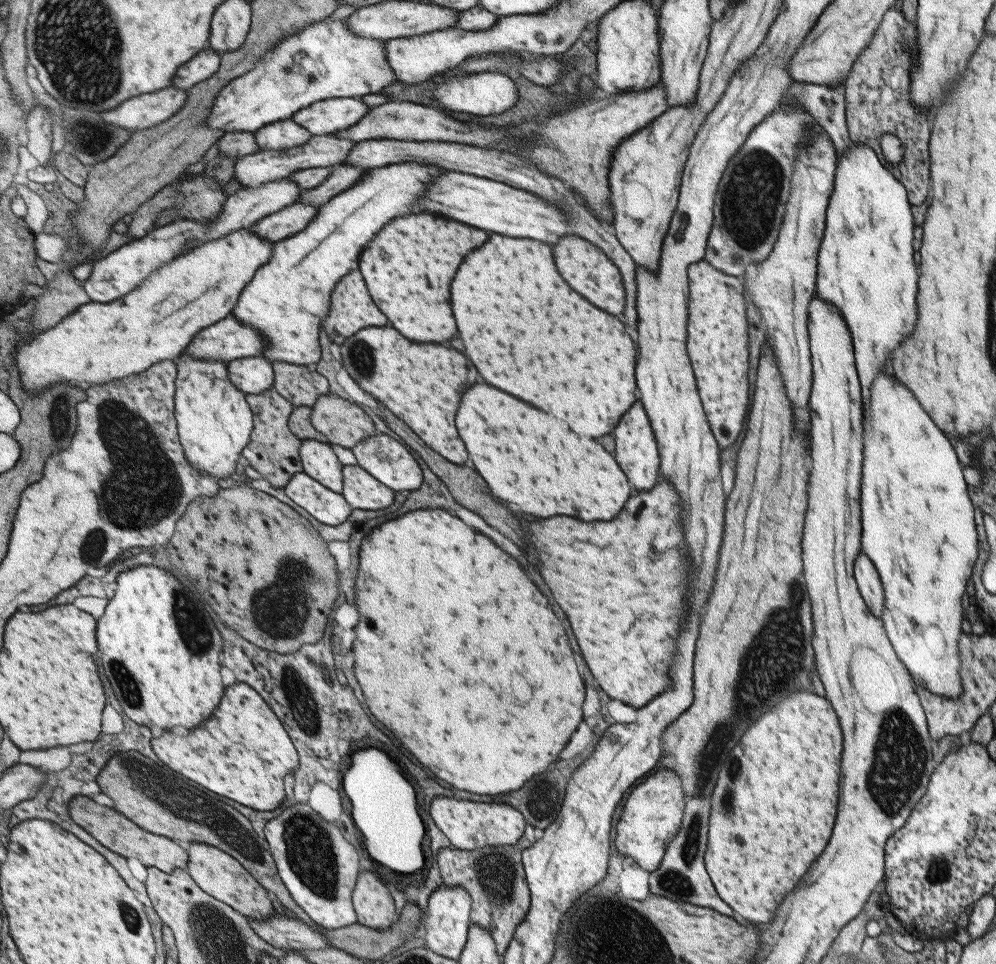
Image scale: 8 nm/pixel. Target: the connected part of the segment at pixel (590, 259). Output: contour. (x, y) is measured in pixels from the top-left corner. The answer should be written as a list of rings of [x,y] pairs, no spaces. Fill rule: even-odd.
[[[561,236],[561,240],[553,246],[553,260],[557,260],[557,272],[561,272],[561,276],[565,276],[565,280],[569,280],[569,284],[585,296],[585,300],[597,304],[597,308],[609,314],[619,314],[623,310],[624,281],[617,272],[617,266],[599,247],[577,236]]]

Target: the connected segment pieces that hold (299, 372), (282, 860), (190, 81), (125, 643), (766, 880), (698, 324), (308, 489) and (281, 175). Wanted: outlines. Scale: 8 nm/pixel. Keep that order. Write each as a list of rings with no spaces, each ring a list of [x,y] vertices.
[[[273,361],[275,384],[273,388],[279,391],[287,400],[297,406],[312,407],[321,395],[331,393],[328,378],[315,367],[296,365],[285,361]]]
[[[303,803],[287,808],[279,818],[271,820],[267,824],[263,836],[270,845],[269,848],[276,860],[279,874],[289,892],[301,905],[301,908],[309,913],[313,921],[328,929],[343,928],[357,922],[351,904],[351,891],[353,891],[353,884],[355,884],[355,878],[359,872],[359,860],[357,860],[357,852],[353,850],[353,846],[349,846],[345,842],[341,828],[323,820],[315,808]]]
[[[209,46],[189,60],[176,75],[173,87],[189,92],[197,84],[210,80],[220,70],[222,55]]]
[[[141,565],[118,577],[117,595],[99,620],[97,640],[103,668],[115,696],[123,712],[131,720],[137,720],[137,724],[159,726],[165,730],[173,726],[193,728],[205,722],[219,706],[225,692],[219,656],[225,642],[219,632],[221,628],[215,626],[218,618],[209,614],[211,608],[207,603],[206,606],[199,604],[201,599],[196,587],[193,590],[183,586],[173,572],[157,565]]]
[[[811,691],[792,692],[791,696],[781,699],[779,703],[775,703],[773,708],[769,708],[765,714],[761,714],[759,718],[755,718],[751,722],[751,726],[741,733],[741,740],[733,745],[733,756],[729,756],[729,760],[725,760],[725,768],[719,768],[717,772],[717,784],[713,785],[711,792],[711,800],[709,800],[709,818],[707,820],[707,845],[705,845],[705,853],[703,853],[703,864],[705,870],[714,886],[717,896],[734,910],[739,918],[748,920],[751,924],[756,922],[766,923],[773,919],[773,913],[777,911],[777,904],[781,903],[781,899],[785,898],[787,892],[793,891],[795,882],[805,874],[807,866],[821,855],[823,848],[827,846],[827,840],[833,829],[833,818],[837,811],[839,797],[839,761],[841,761],[841,749],[843,749],[843,736],[837,716],[832,709],[829,701],[825,697],[816,695]]]
[[[703,260],[687,266],[687,340],[685,350],[695,376],[697,394],[705,408],[705,418],[711,428],[711,434],[719,448],[725,448],[735,442],[741,432],[741,424],[747,410],[749,384],[747,384],[747,330],[745,330],[745,310],[741,302],[741,284],[736,276],[729,276],[713,268]]]
[[[305,471],[293,475],[284,490],[293,502],[323,524],[339,526],[351,513],[342,493],[333,492],[333,489],[327,488]]]
[[[330,134],[313,135],[309,143],[285,150],[263,149],[257,154],[247,155],[237,160],[234,179],[243,186],[242,188],[257,188],[265,182],[289,178],[291,174],[299,169],[335,167],[345,161],[350,148],[353,148],[353,144],[354,142],[347,140],[347,138],[338,138]]]

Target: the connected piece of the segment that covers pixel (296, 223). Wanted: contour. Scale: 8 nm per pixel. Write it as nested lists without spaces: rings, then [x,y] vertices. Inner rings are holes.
[[[298,201],[257,221],[251,227],[251,231],[255,231],[261,237],[267,237],[269,241],[276,243],[303,232],[309,226],[309,223],[313,222],[319,211],[320,208],[316,208],[316,206]]]

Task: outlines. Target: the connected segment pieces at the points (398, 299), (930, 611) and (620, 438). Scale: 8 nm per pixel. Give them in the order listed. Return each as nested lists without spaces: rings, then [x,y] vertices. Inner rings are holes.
[[[411,214],[385,224],[369,242],[369,248],[361,252],[357,264],[361,276],[365,276],[365,284],[369,284],[369,296],[389,316],[391,328],[397,328],[409,340],[443,342],[455,336],[455,322],[449,310],[449,282],[463,256],[485,240],[487,234],[479,228],[431,214]],[[425,280],[429,286],[425,286]]]
[[[879,371],[869,385],[869,407],[865,407],[864,422],[865,452],[864,462],[861,465],[861,542],[860,550],[862,554],[873,564],[877,572],[881,588],[884,589],[885,603],[881,608],[879,619],[882,621],[885,632],[892,648],[896,651],[896,656],[900,658],[905,668],[912,673],[913,679],[917,680],[929,692],[937,693],[943,697],[957,697],[961,693],[960,670],[961,658],[960,649],[957,646],[959,634],[959,620],[961,620],[961,596],[965,592],[965,582],[970,578],[971,568],[977,559],[977,530],[973,524],[973,510],[971,502],[967,498],[965,482],[961,476],[961,466],[955,458],[955,452],[947,438],[941,434],[941,429],[933,423],[931,417],[921,408],[921,404],[905,387],[905,384],[891,373]]]
[[[633,404],[633,408],[629,408],[629,412],[625,412],[625,416],[621,417],[621,424],[617,424],[617,428],[613,430],[615,438],[615,461],[621,472],[625,472],[625,477],[629,480],[629,484],[633,486],[631,490],[649,490],[653,488],[653,484],[657,482],[657,466],[659,466],[659,454],[657,454],[657,444],[649,426],[649,418],[643,412],[641,404]]]

